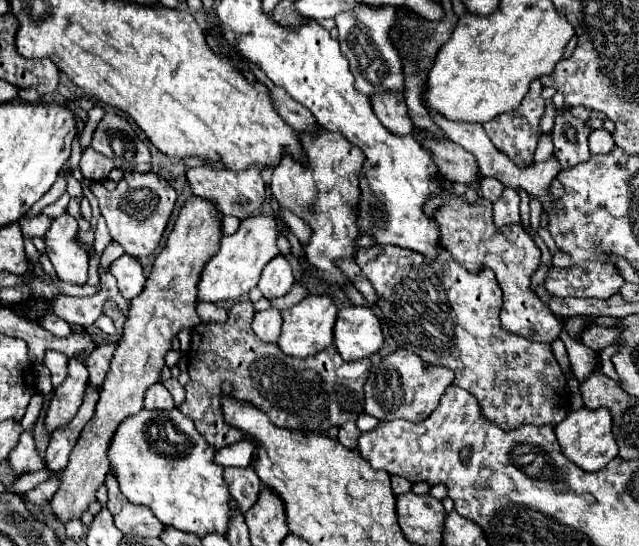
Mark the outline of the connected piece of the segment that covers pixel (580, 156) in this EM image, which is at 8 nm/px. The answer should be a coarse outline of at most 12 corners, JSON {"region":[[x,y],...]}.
{"region":[[567,106],[553,126],[555,156],[563,170],[589,160],[585,122]]}

